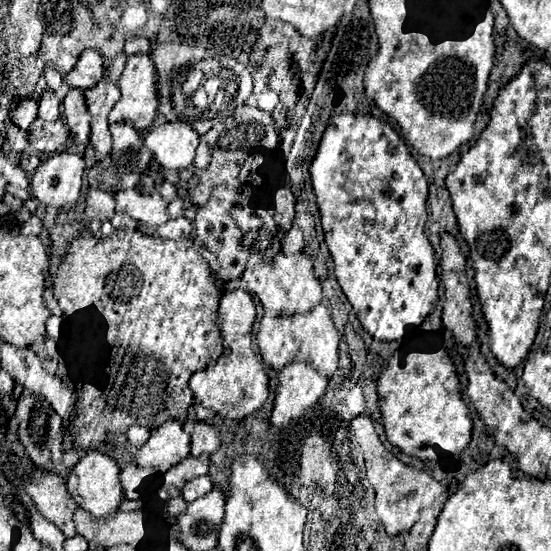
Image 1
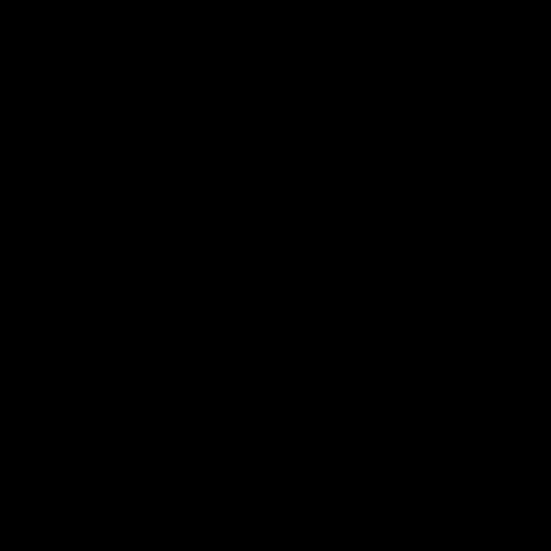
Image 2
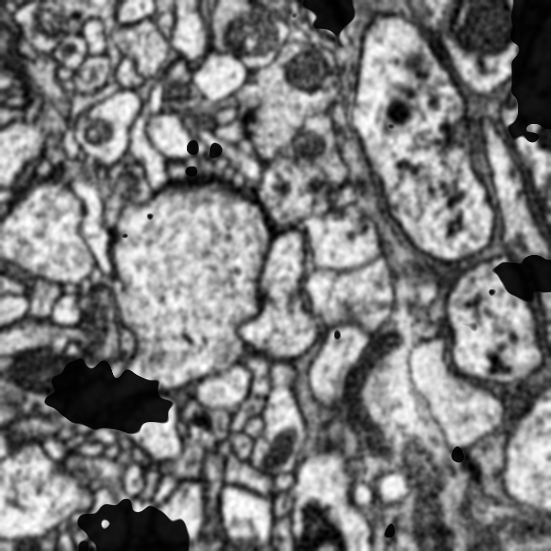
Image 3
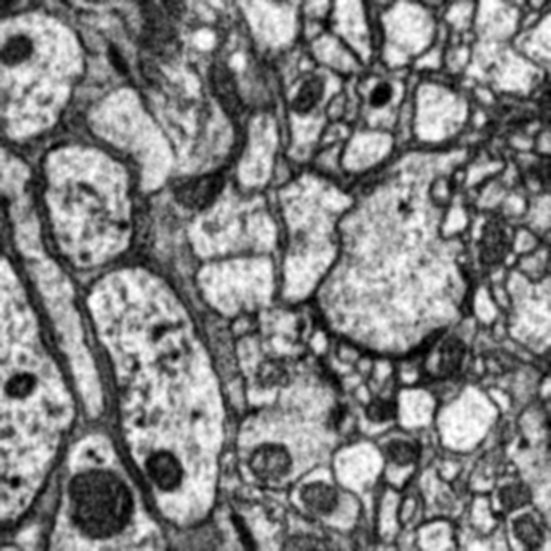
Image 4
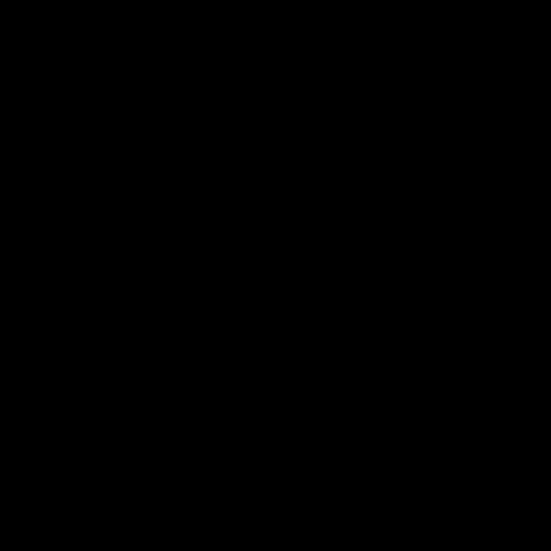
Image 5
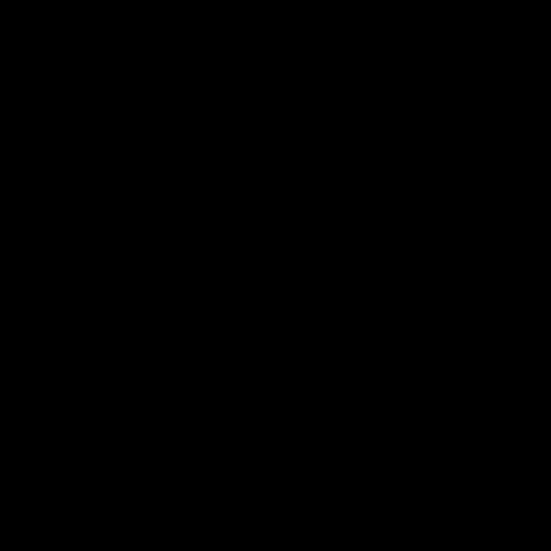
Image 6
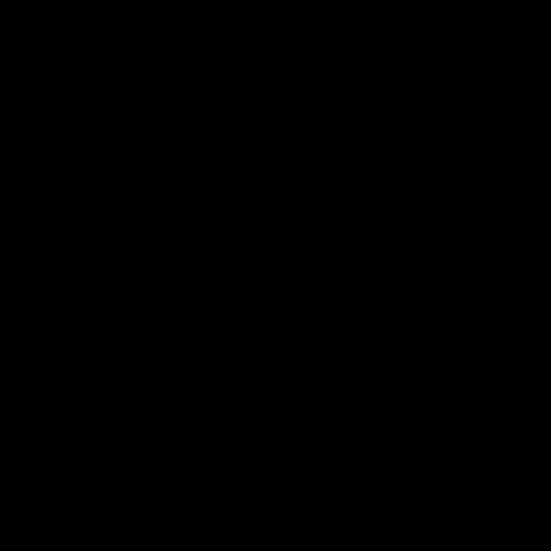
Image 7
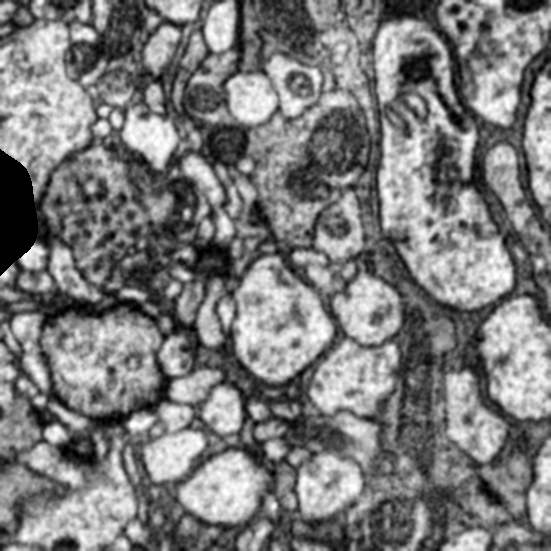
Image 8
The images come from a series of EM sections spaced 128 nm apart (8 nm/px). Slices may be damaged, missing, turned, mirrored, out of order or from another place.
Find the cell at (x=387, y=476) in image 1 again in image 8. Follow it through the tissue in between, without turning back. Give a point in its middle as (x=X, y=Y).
(x=481, y=433)

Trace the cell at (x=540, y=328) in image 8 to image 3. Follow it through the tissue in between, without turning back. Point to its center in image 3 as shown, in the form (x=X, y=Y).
(x=496, y=337)

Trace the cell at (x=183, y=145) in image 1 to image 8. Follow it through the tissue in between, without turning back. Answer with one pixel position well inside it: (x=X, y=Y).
(x=252, y=101)

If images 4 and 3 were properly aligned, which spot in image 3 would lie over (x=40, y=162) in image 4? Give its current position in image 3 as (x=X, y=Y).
(x=550, y=356)

